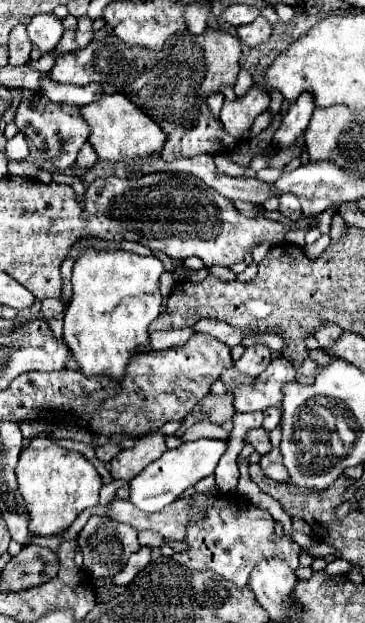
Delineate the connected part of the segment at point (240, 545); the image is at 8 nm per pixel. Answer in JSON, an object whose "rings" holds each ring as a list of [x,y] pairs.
{"rings":[[[220,495],[218,501],[210,507],[210,513],[198,521],[188,525],[188,551],[174,553],[174,559],[180,565],[186,565],[192,571],[208,571],[212,569],[220,577],[232,581],[238,589],[244,589],[248,585],[248,577],[252,569],[262,559],[280,559],[290,569],[298,569],[298,557],[302,547],[290,539],[276,539],[274,535],[274,519],[268,511],[252,505],[248,499],[234,495]]]}

